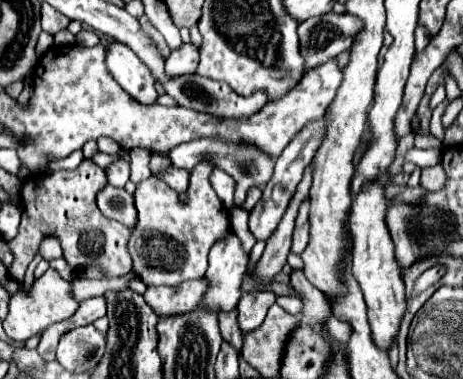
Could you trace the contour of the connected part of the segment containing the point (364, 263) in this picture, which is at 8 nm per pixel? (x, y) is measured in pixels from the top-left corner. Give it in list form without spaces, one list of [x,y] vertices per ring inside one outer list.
[[[383,181],[369,183],[353,201],[351,205],[351,235],[353,235],[353,277],[357,279],[365,303],[367,303],[367,319],[373,335],[373,343],[389,351],[405,313],[407,297],[405,285],[401,279],[401,267],[395,263],[393,255],[393,241],[389,239],[389,231],[385,227],[385,211],[389,201],[383,197]]]

